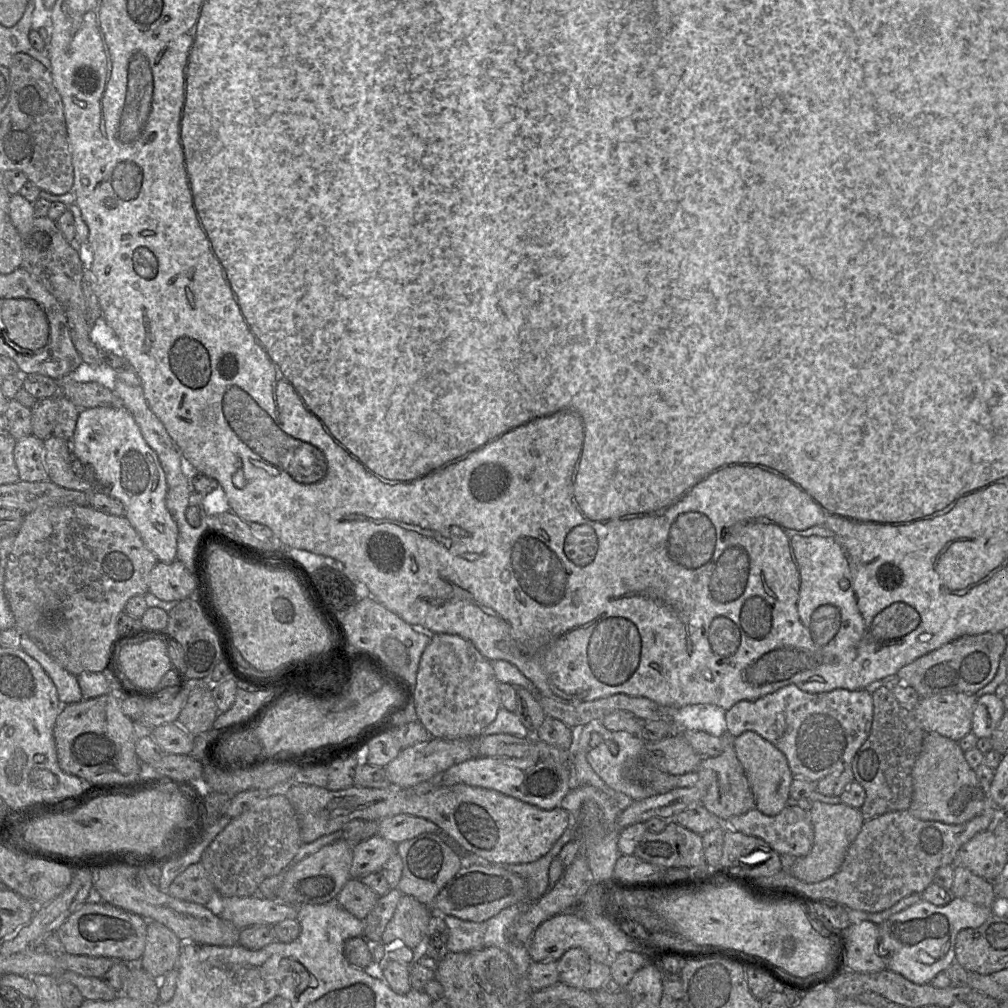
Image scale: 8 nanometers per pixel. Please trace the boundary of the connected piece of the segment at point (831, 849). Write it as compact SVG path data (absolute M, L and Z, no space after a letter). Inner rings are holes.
M812 802L809 811L814 840L809 853L795 858L790 875L806 883L817 883L833 876L843 864L846 853L865 822L861 811L844 803Z

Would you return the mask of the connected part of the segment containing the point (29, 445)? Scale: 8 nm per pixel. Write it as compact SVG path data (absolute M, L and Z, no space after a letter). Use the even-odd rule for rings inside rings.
M33 434L16 441L14 459L19 480L27 482L49 480L45 465L44 442Z

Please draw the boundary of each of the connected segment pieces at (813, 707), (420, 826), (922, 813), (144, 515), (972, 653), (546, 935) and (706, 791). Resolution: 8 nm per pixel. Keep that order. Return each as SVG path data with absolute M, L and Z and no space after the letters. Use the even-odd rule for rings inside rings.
M790 684L784 686L777 691L763 696L755 701L743 700L734 704L728 711L726 711L726 724L727 733L733 737L737 737L746 731L753 731L762 736L764 739L773 744L777 749L779 749L786 757L790 770L794 777L800 777L807 779L811 782L817 783L820 779L826 777L827 775L841 772L842 770L851 767L853 757L855 756L858 749L867 739L872 725L873 720L873 698L870 689L859 689L859 690L848 690L848 689L836 689L830 692L822 693L808 693L800 690L796 685Z
M398 814L378 821L378 835L395 844L424 833L438 832L440 829L435 823L409 814Z
M937 732L925 734L912 778L913 796L907 810L918 819L962 824L992 805L988 787L983 787L979 782L959 743Z
M124 406L80 409L75 432L69 442L72 455L83 464L85 479L93 491L118 499L123 504L124 517L139 534L146 548L155 554L159 562L173 562L176 559L178 527L165 504L166 476L156 452L145 441L132 414Z
M1004 632L962 636L903 666L897 677L912 686L921 698L947 692L974 695L994 678L1005 649Z
M560 913L543 922L528 941L527 950L532 962L557 962L565 952L572 948L584 950L598 963L608 963L612 953L601 935L582 917Z
M730 744L718 756L703 757L696 769L698 781L695 785L701 790L701 804L721 820L743 814L755 808L754 795L744 768L737 758L734 745Z

